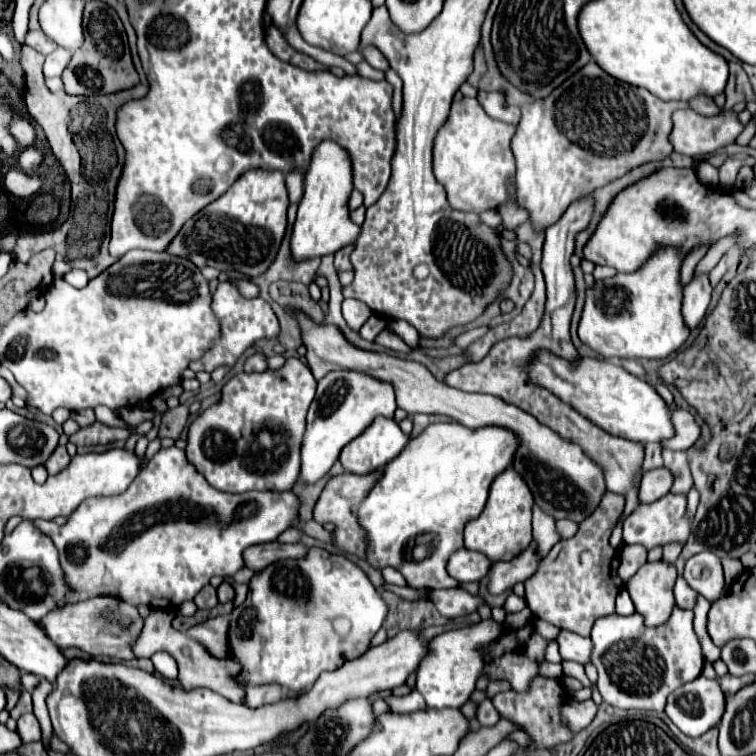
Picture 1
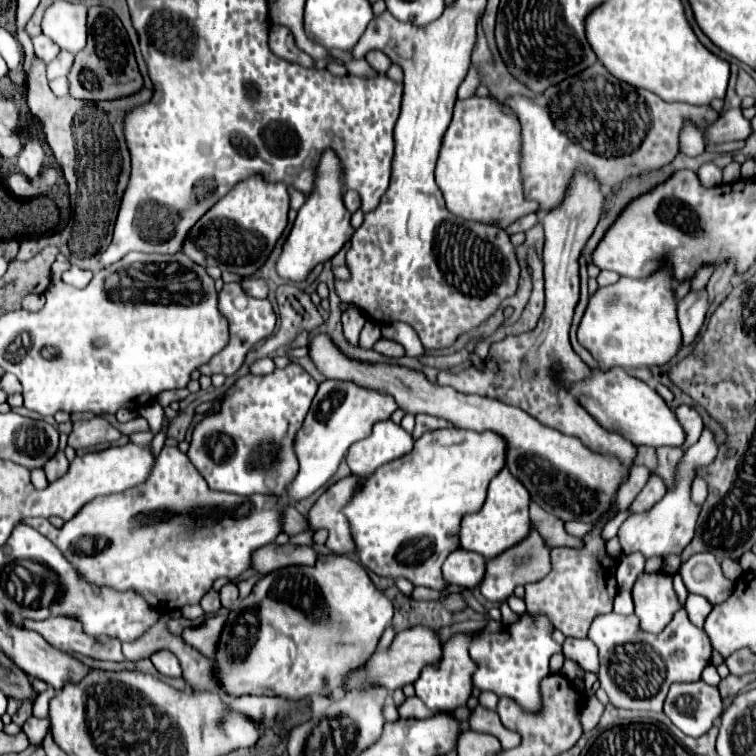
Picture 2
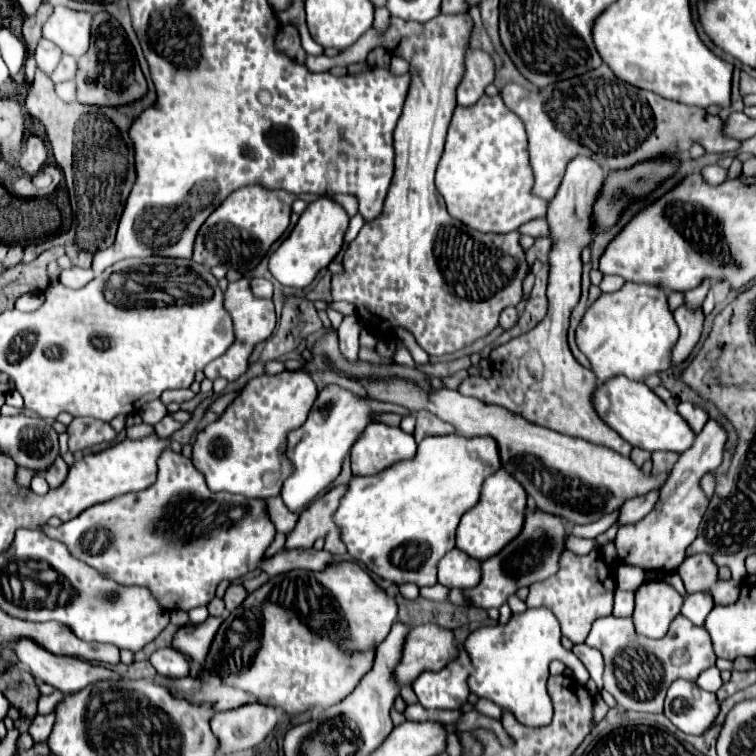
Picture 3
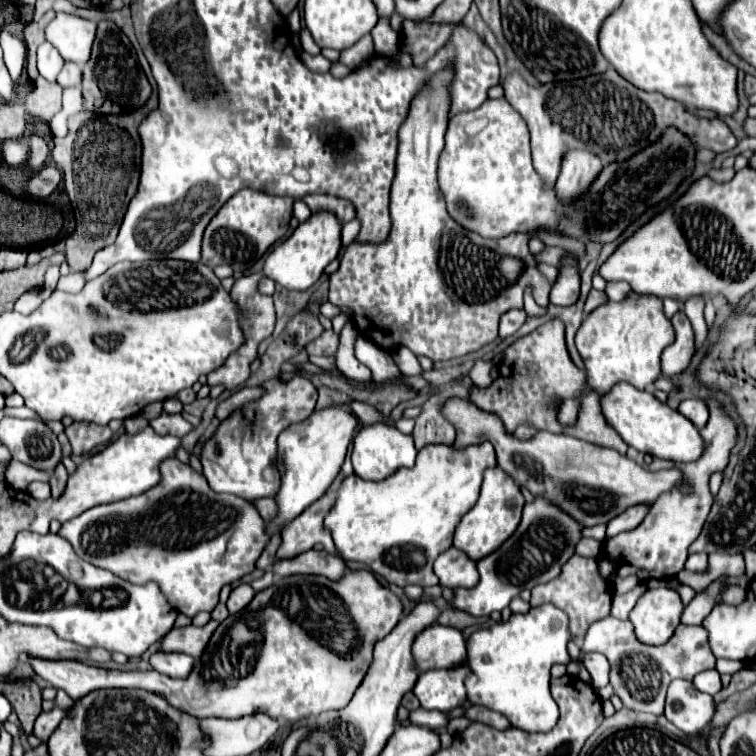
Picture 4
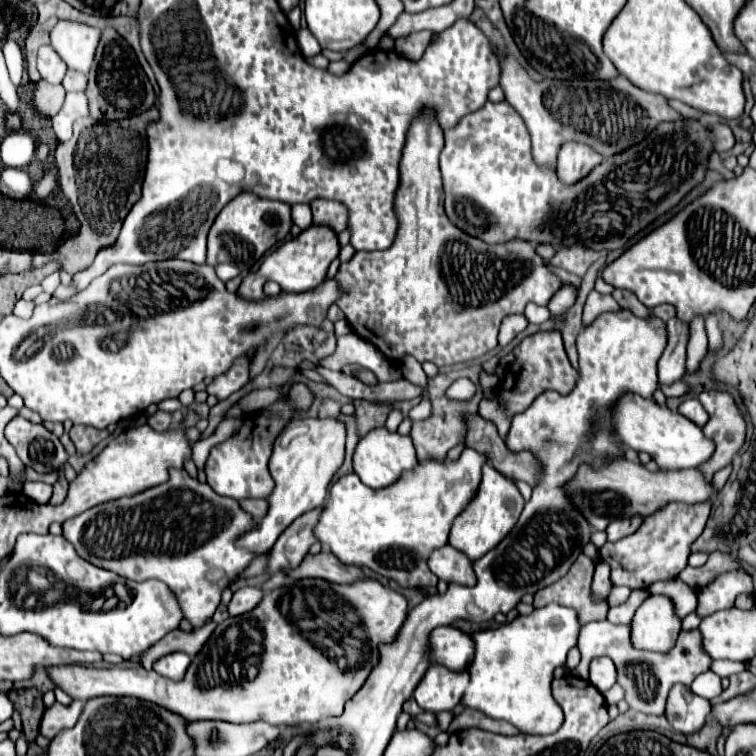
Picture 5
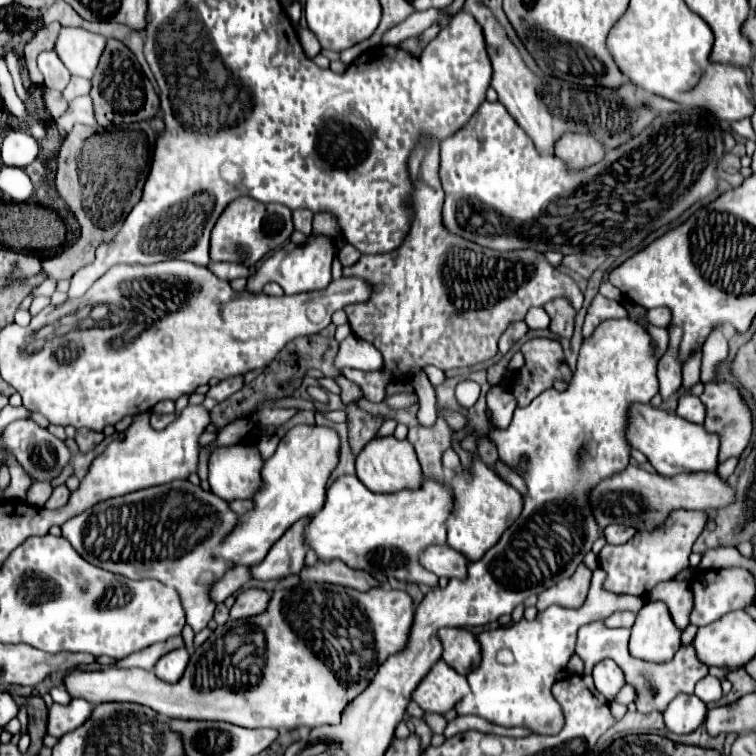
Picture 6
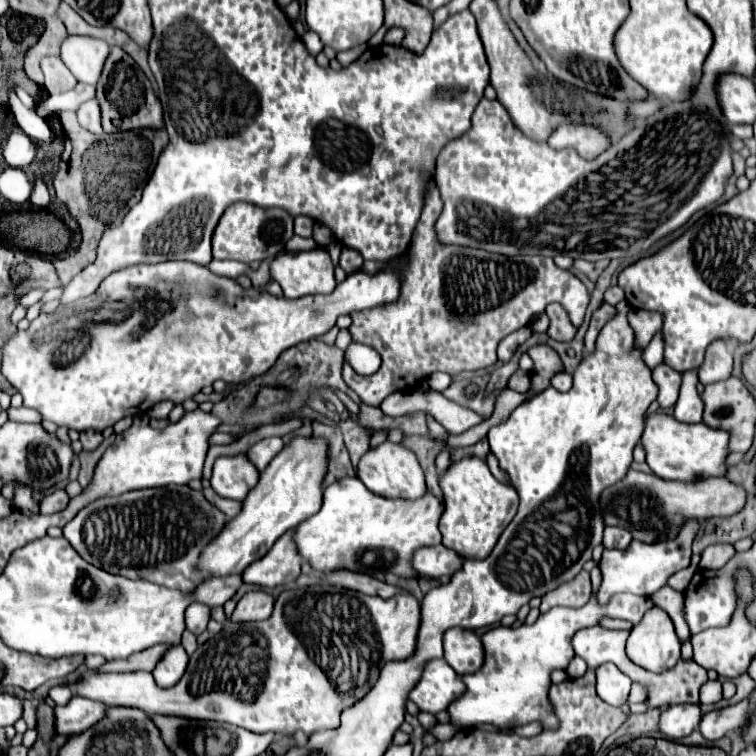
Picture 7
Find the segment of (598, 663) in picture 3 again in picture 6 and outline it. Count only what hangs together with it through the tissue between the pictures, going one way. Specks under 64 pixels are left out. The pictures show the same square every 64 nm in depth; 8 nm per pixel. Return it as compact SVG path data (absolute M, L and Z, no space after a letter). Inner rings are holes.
M602 660L600 664L596 664L592 670L592 678L594 678L598 692L606 700L612 700L616 696L616 692L624 686L624 674L616 666L614 660Z

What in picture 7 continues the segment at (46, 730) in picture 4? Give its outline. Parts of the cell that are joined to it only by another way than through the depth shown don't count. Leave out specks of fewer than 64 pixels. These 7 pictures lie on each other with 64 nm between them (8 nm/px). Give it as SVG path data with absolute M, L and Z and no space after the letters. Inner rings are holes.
M74 696L66 706L54 706L56 734L68 736L68 734L78 734L90 728L92 724L104 718L106 708L108 706L104 706L102 702L94 702L80 696Z

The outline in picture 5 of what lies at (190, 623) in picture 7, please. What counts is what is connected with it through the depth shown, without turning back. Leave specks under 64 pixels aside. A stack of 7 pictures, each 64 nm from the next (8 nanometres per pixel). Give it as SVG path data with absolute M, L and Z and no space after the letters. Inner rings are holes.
M172 468L168 482L164 482L164 484L160 484L160 486L148 488L148 490L136 494L136 496L118 498L118 500L100 504L100 506L96 506L96 508L90 508L90 510L82 512L80 516L74 516L74 518L66 520L66 522L62 524L62 528L64 528L62 534L64 534L64 538L66 538L68 542L72 542L74 550L78 552L78 556L82 556L84 560L88 560L90 564L94 564L94 566L98 566L98 568L112 570L112 572L120 574L122 578L128 578L128 580L134 580L134 582L144 582L144 580L148 580L148 578L156 578L156 580L162 580L164 584L168 584L168 588L176 594L176 600L178 600L178 604L180 604L180 608L182 608L184 617L188 618L188 620L194 624L194 628L198 628L198 626L204 624L204 620L212 618L214 610L216 610L218 604L220 604L220 594L222 594L222 590L224 590L236 576L240 576L240 572L244 572L244 566L250 564L252 552L244 552L244 548L236 545L236 542L242 534L248 532L248 528L252 528L252 524L256 524L256 520L254 520L252 516L248 516L248 512L242 512L242 508L240 508L240 504L238 504L236 500L224 498L224 496L216 494L208 484L198 482L198 478L192 478L184 468Z

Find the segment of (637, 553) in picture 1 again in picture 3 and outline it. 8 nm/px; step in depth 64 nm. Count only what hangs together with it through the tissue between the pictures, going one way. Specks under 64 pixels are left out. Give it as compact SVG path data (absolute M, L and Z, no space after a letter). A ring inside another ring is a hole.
M620 564L616 568L616 588L618 590L636 590L646 580L646 574L640 566Z

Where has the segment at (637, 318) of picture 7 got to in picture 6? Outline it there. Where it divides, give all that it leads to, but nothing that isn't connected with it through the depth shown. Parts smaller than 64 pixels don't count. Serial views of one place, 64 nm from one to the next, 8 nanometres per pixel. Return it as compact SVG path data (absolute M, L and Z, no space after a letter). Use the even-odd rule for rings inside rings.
M652 308L648 310L648 322L654 326L668 326L672 320L672 312L668 308Z

